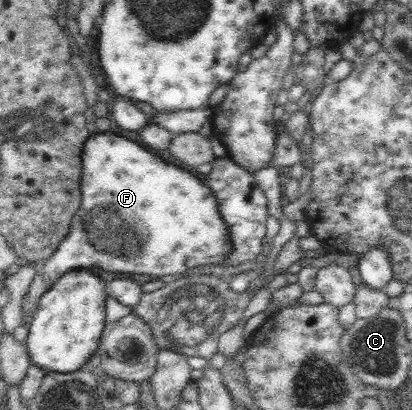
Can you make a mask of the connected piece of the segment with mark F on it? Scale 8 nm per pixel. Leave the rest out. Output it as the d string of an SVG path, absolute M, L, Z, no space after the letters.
M95 132L90 134L85 141L85 147L83 147L83 173L81 173L80 179L80 191L82 194L82 202L80 203L79 210L75 213L71 223L71 230L68 236L62 241L60 246L53 252L53 255L43 262L36 269L36 274L31 283L31 289L29 293L25 295L25 300L22 303L22 324L27 327L32 320L32 315L37 311L39 300L45 295L45 292L59 280L59 278L69 270L75 270L79 268L93 268L95 266L101 267L105 271L111 271L113 273L139 273L143 275L151 275L158 277L157 279L171 279L179 277L180 275L186 275L191 279L197 279L197 277L211 277L211 275L202 275L198 270L192 270L199 265L216 265L223 264L222 261L226 258L226 255L232 250L232 243L230 242L230 235L228 234L229 228L225 224L225 220L221 218L221 212L219 212L219 205L217 198L209 190L209 185L204 179L199 179L196 175L191 175L189 171L181 169L181 167L175 167L171 163L165 163L161 157L149 153L147 149L143 149L139 143L135 145L135 141L129 141L127 137L123 135L115 135L115 133Z

